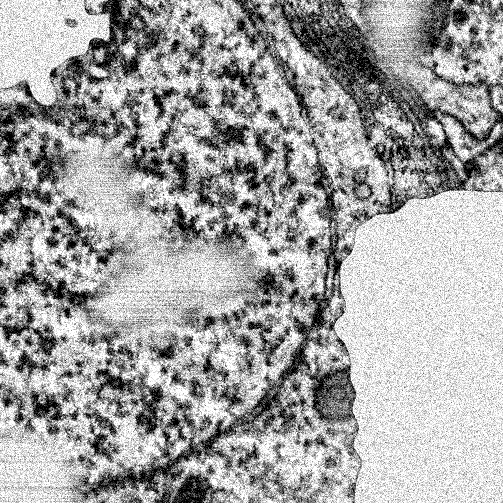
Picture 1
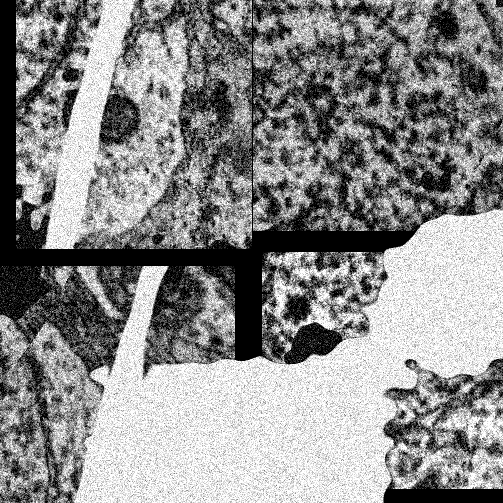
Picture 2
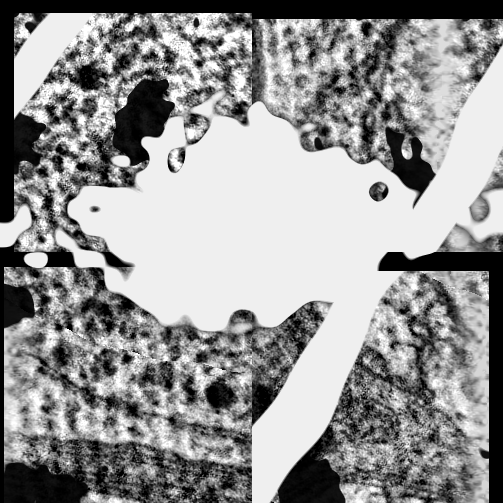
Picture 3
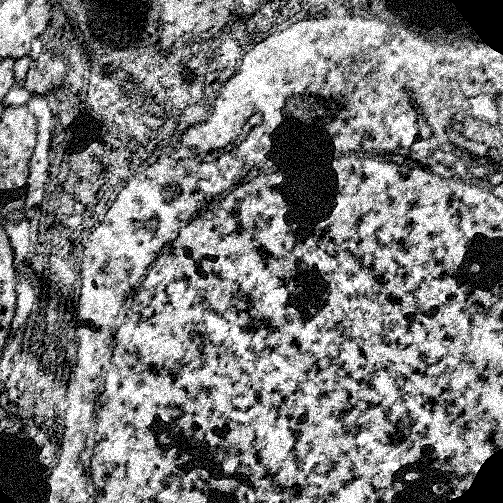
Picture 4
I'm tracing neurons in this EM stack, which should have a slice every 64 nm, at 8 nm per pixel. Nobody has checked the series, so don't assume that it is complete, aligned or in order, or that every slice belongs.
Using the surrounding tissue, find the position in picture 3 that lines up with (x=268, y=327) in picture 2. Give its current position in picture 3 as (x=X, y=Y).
(x=96, y=39)

